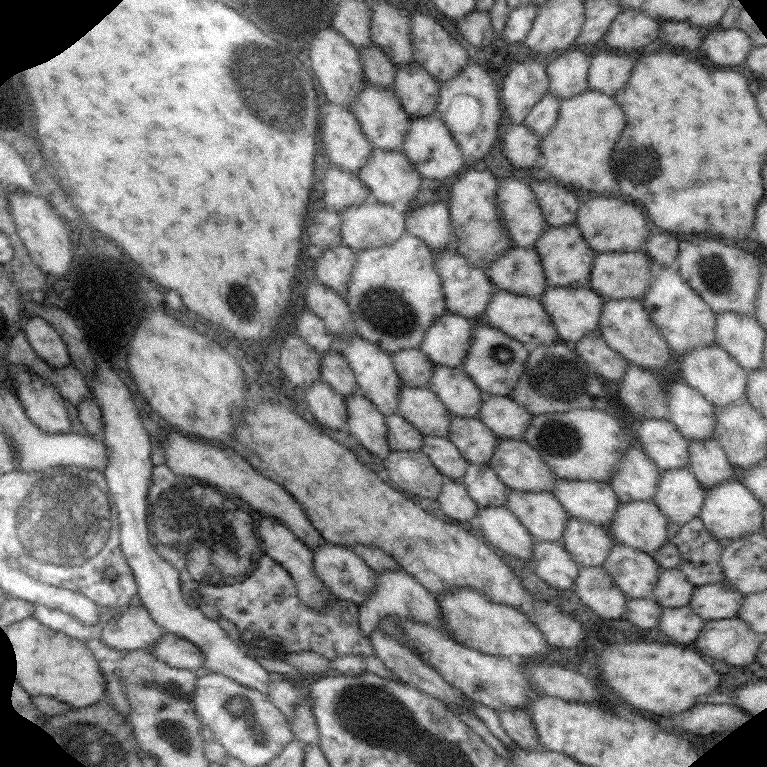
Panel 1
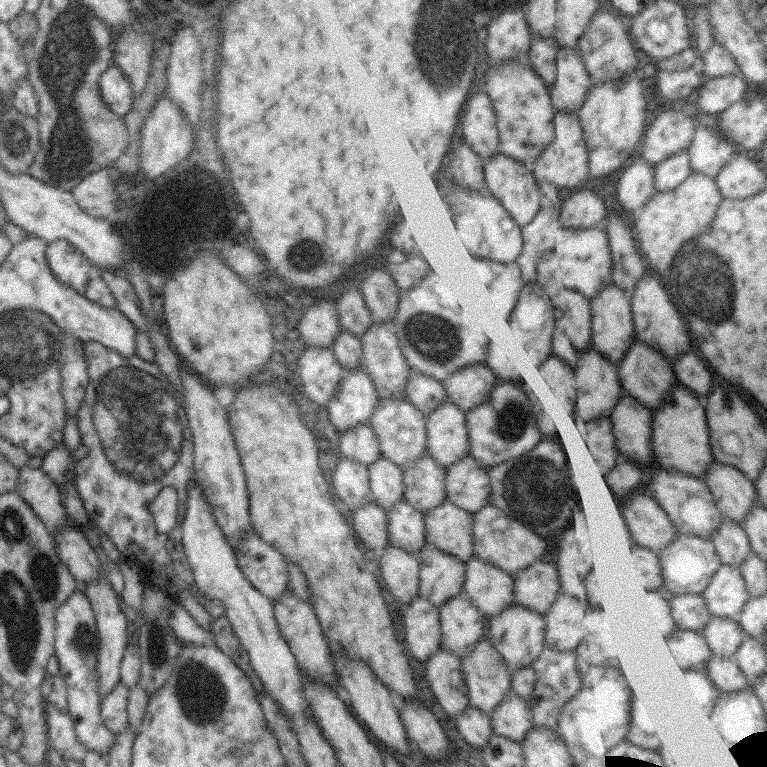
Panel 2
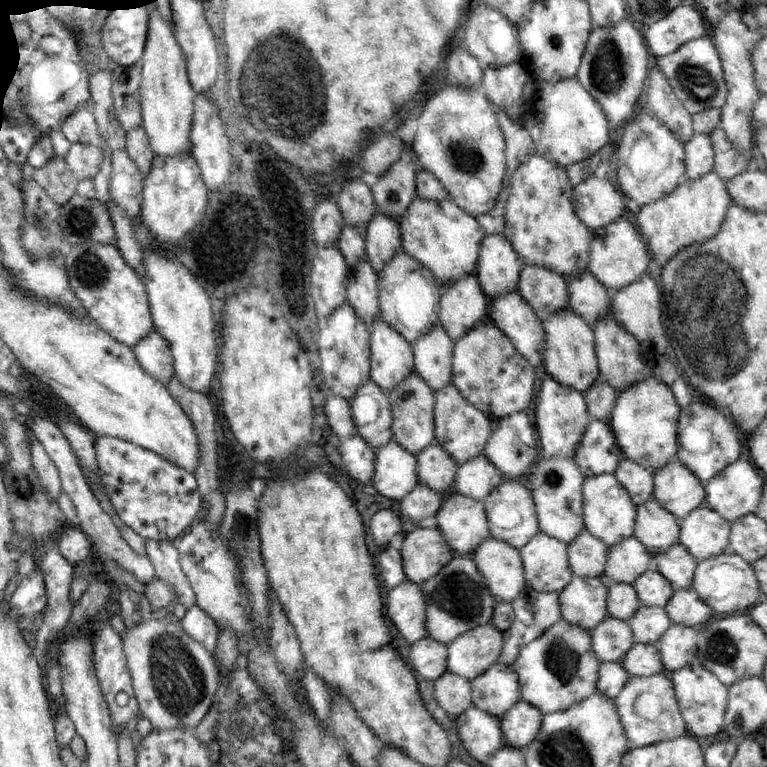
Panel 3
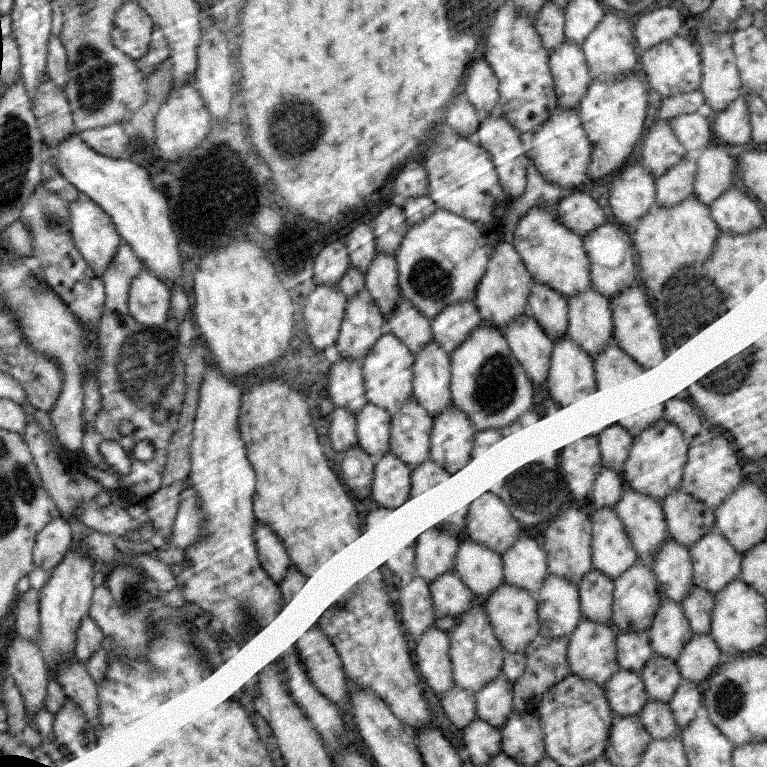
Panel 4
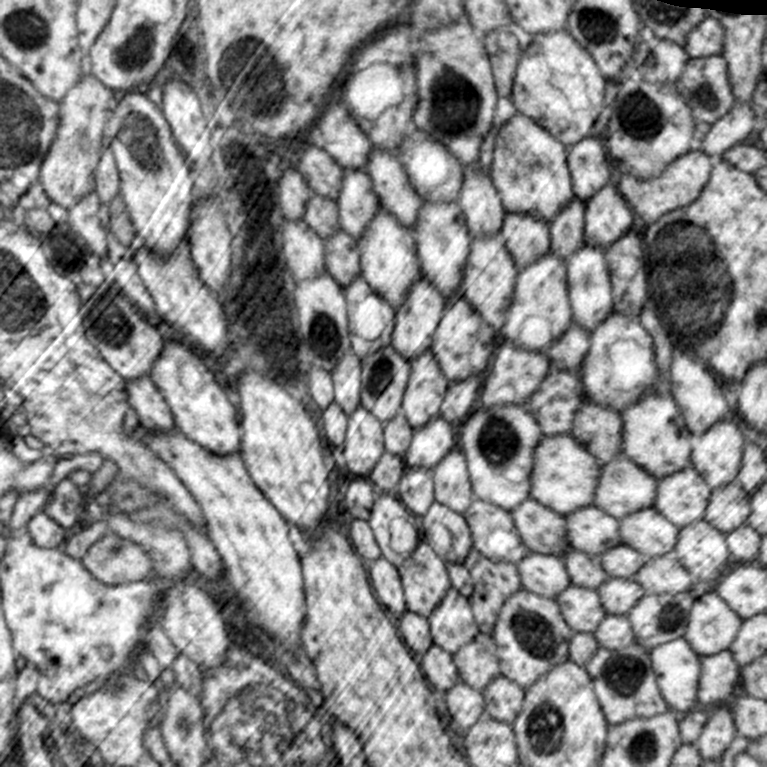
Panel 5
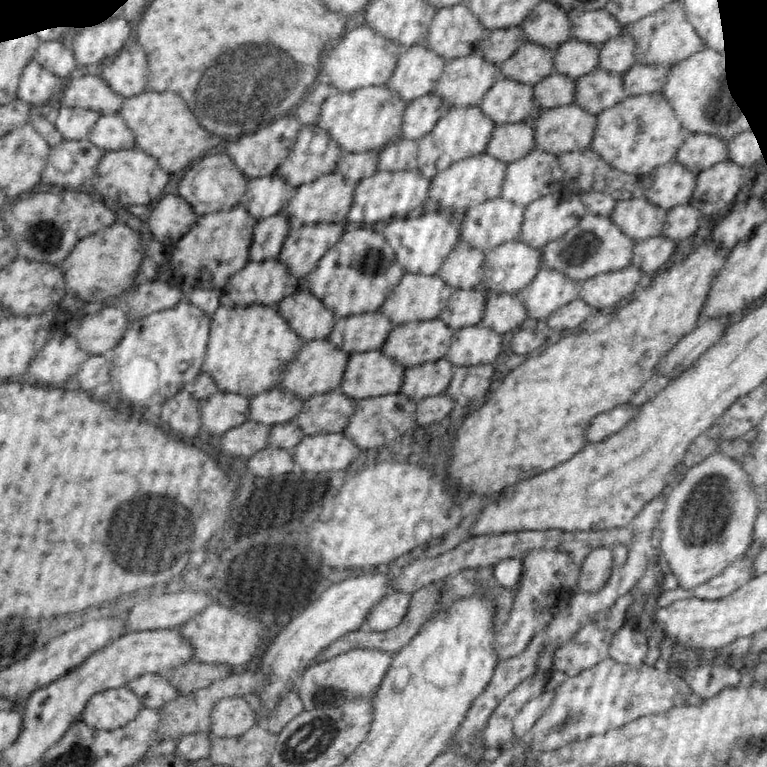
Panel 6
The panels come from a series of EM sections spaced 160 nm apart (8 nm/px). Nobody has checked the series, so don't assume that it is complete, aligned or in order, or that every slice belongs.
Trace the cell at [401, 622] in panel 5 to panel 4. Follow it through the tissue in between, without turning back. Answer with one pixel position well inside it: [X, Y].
[460, 707]

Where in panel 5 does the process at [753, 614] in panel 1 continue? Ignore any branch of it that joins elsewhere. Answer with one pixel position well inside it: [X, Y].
[502, 699]

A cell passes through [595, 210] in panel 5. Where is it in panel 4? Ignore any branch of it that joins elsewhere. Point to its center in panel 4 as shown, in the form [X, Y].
[611, 254]

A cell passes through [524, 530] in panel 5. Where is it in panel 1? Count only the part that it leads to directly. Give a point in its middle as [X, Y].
[708, 464]

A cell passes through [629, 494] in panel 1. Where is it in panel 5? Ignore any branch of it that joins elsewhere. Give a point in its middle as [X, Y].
[451, 487]

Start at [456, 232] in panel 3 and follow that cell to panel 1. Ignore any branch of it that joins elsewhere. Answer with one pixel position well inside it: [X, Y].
[393, 297]

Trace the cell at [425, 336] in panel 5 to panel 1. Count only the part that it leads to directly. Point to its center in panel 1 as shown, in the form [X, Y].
[451, 386]

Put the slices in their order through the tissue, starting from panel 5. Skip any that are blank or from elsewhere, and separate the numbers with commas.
5, 3, 6, 4, 2, 1

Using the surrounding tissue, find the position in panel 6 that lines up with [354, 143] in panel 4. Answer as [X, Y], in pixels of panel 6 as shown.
[162, 466]

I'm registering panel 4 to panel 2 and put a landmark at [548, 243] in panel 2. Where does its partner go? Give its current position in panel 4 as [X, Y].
[535, 229]

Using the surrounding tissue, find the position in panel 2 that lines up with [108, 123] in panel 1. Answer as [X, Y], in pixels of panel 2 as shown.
[291, 47]

